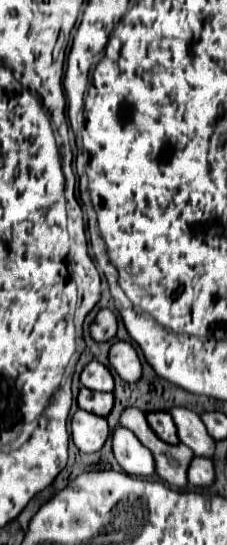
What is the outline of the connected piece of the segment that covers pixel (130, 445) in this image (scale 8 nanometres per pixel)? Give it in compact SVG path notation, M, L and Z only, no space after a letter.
M118 426L112 436L112 448L118 464L124 468L130 476L142 476L150 478L156 476L156 466L152 452L140 444L140 440L124 426Z

